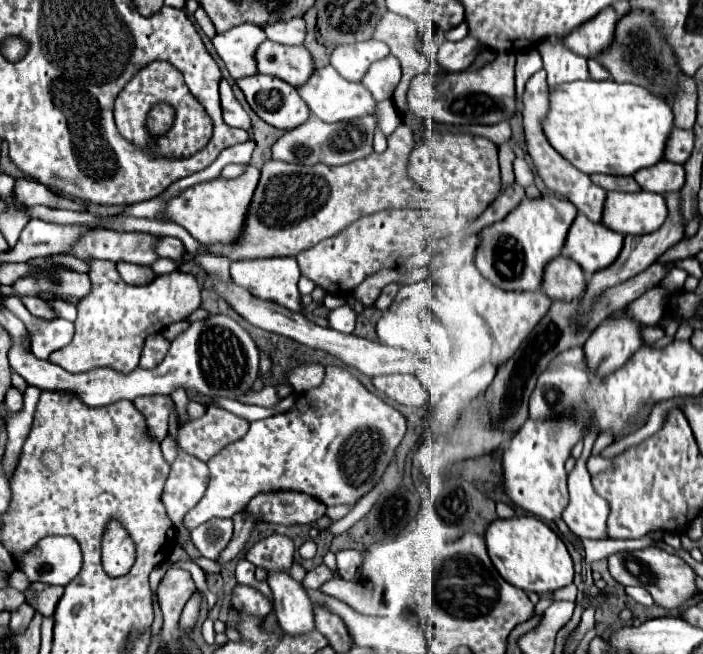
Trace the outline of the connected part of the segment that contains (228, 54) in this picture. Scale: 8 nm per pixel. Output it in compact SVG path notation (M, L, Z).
M239 24L223 34L211 38L215 52L225 62L231 78L245 78L255 74L255 48L265 40L263 28L255 24Z

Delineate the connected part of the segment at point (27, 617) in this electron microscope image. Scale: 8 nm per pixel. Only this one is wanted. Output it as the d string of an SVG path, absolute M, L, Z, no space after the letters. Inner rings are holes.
M21 604L17 610L11 612L11 622L9 622L11 630L23 632L27 628L27 624L31 622L33 616L35 616L35 608L29 606L29 604Z

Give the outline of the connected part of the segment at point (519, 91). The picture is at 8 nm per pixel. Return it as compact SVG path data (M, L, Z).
M527 48L527 50L517 54L517 72L515 72L515 96L517 96L517 100L521 100L521 96L525 92L525 82L529 80L529 76L541 68L543 68L541 56L535 48Z

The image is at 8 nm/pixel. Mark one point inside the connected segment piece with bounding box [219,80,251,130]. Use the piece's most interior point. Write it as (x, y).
(233, 114)

